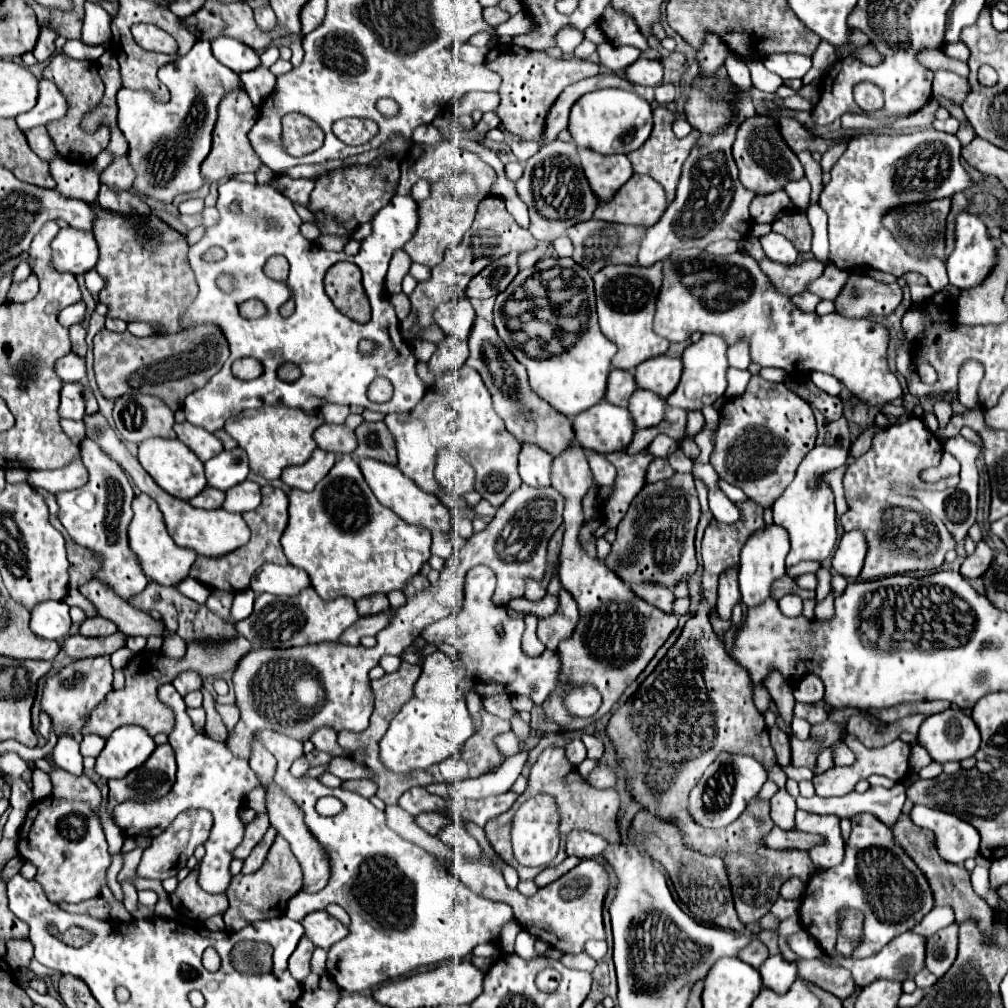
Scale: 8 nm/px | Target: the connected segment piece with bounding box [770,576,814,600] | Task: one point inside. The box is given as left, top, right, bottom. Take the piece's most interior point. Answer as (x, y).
(786, 585)

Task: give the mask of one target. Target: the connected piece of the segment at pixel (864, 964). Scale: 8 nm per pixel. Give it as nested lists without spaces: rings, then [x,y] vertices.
[[[910,930],[910,932],[904,932],[898,938],[894,938],[890,944],[886,944],[886,948],[882,948],[882,952],[874,954],[872,958],[864,958],[864,960],[832,958],[832,960],[838,962],[842,968],[848,968],[852,972],[852,976],[854,976],[854,982],[862,988],[862,986],[868,986],[874,980],[904,982],[910,976],[914,978],[924,968],[924,958],[926,958],[926,938]]]

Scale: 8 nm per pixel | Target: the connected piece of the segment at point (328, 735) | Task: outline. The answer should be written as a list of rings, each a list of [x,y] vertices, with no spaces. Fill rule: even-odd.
[[[320,728],[312,734],[310,738],[316,746],[316,750],[322,750],[322,752],[328,752],[332,756],[352,756],[352,752],[344,750],[338,742],[336,742],[336,734],[332,728]]]

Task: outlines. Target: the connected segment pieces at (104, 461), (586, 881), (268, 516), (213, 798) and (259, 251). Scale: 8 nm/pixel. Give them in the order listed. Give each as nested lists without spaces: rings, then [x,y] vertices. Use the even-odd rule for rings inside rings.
[[[90,438],[84,440],[84,464],[90,472],[90,480],[74,492],[56,494],[60,508],[58,520],[78,546],[90,550],[100,560],[100,570],[94,572],[94,578],[108,584],[122,600],[130,600],[148,584],[148,578],[142,574],[142,568],[138,568],[138,560],[128,546],[128,524],[132,520],[130,502],[134,498],[130,480],[120,464],[104,454]]]
[[[440,860],[446,864],[472,892],[490,898],[490,900],[500,900],[514,910],[516,922],[528,932],[542,940],[548,942],[552,948],[566,952],[566,954],[578,954],[584,950],[584,944],[592,938],[604,940],[604,924],[602,924],[602,908],[604,908],[604,898],[610,888],[610,878],[608,872],[602,864],[596,860],[582,860],[576,868],[566,872],[562,878],[556,882],[540,888],[534,896],[522,896],[518,890],[510,890],[498,870],[490,870],[490,866],[476,866],[474,862],[468,864],[450,864],[446,860]]]
[[[264,486],[262,488],[262,504],[256,510],[244,512],[242,518],[246,520],[246,524],[252,530],[250,542],[226,556],[220,556],[220,558],[198,558],[190,568],[190,578],[196,578],[202,584],[218,588],[218,590],[240,592],[250,586],[252,576],[256,574],[256,570],[262,564],[266,564],[266,562],[274,562],[274,564],[282,564],[282,566],[288,564],[288,560],[282,552],[282,546],[280,546],[280,536],[288,524],[288,496],[280,488]]]
[[[162,684],[158,688],[158,698],[162,704],[172,706],[174,712],[174,730],[168,734],[168,744],[172,746],[178,762],[176,782],[164,798],[156,798],[154,802],[134,802],[126,800],[114,808],[116,824],[126,836],[158,836],[162,830],[166,830],[174,821],[174,818],[190,808],[206,808],[212,812],[214,826],[210,832],[210,838],[206,840],[206,854],[198,864],[198,884],[208,894],[222,894],[228,888],[230,878],[230,862],[232,862],[232,850],[242,842],[244,834],[244,822],[240,820],[238,812],[242,808],[244,794],[260,786],[258,778],[250,770],[246,760],[240,760],[228,752],[228,748],[222,742],[210,742],[206,734],[198,734],[192,728],[192,720],[186,714],[186,704],[182,696],[174,690],[172,684]]]
[[[234,178],[220,184],[216,202],[220,220],[218,224],[206,228],[204,238],[188,250],[188,264],[196,274],[200,292],[182,318],[182,330],[202,324],[218,326],[230,344],[230,356],[222,370],[214,374],[204,388],[192,392],[186,398],[182,408],[186,422],[208,432],[216,432],[230,416],[236,416],[246,408],[262,408],[272,404],[300,408],[304,412],[316,412],[330,402],[346,406],[354,404],[384,414],[412,410],[424,396],[426,386],[416,376],[416,356],[412,348],[404,344],[396,312],[384,296],[384,278],[394,250],[400,250],[416,232],[416,206],[418,204],[410,196],[398,196],[390,200],[390,204],[372,218],[372,234],[362,240],[360,252],[356,256],[348,256],[346,252],[328,252],[318,244],[308,242],[300,234],[302,220],[296,214],[294,204],[278,190],[270,186],[238,182]],[[234,200],[240,202],[240,214],[228,212],[228,206]],[[212,246],[220,246],[226,256],[216,264],[206,264],[202,254]],[[274,254],[282,254],[290,262],[290,274],[286,282],[276,282],[264,274],[264,262]],[[340,260],[354,262],[362,272],[362,286],[372,306],[372,320],[366,324],[358,324],[338,312],[324,292],[324,276],[328,268]],[[224,272],[232,276],[230,292],[224,292],[216,286],[216,278]],[[250,298],[264,302],[266,316],[254,320],[238,316],[238,304]],[[286,300],[294,300],[296,308],[294,314],[282,318],[278,310]],[[364,338],[376,344],[368,356],[358,350],[358,342]],[[244,356],[252,356],[264,366],[262,376],[256,380],[238,380],[232,374],[232,362]],[[286,362],[292,362],[300,368],[302,376],[296,382],[284,382],[278,378],[276,370]],[[376,376],[388,378],[394,386],[394,398],[386,404],[374,404],[366,398],[368,384]]]

